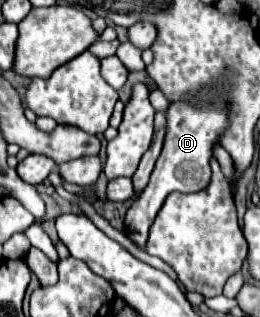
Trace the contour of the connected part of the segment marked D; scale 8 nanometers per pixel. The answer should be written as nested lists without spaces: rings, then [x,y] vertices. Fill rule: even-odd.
[[[174,102],[166,110],[166,120],[168,124],[166,124],[164,146],[152,170],[150,182],[142,190],[138,200],[132,202],[124,218],[126,236],[140,248],[146,248],[148,230],[170,192],[198,192],[210,182],[208,162],[212,158],[212,146],[218,142],[218,136],[228,126],[228,114],[224,102],[204,102],[202,108],[194,108],[186,102]]]

